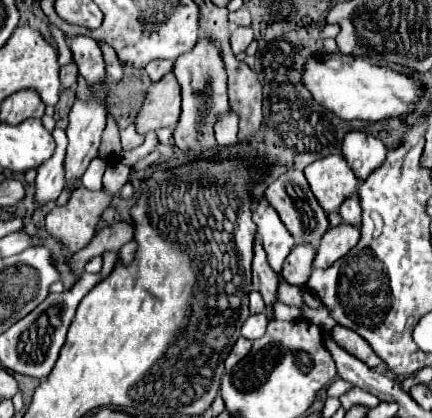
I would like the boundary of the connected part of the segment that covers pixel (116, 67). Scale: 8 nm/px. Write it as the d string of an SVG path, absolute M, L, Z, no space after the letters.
M99 43L99 47L103 53L106 62L106 71L115 81L120 81L123 76L123 67L114 49L106 43Z

